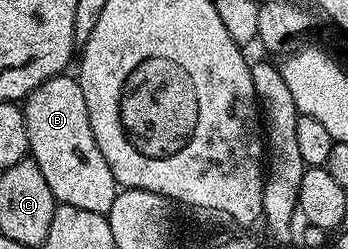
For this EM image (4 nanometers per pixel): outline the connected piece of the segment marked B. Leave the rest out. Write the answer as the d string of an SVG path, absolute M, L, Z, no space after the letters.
M70 73L53 75L32 89L21 108L28 125L30 155L40 165L40 173L44 173L44 181L48 181L55 200L61 205L76 205L76 209L107 216L120 188L112 169L108 169L108 161L104 161L104 153L100 153L100 145L96 145L88 105L77 78Z

